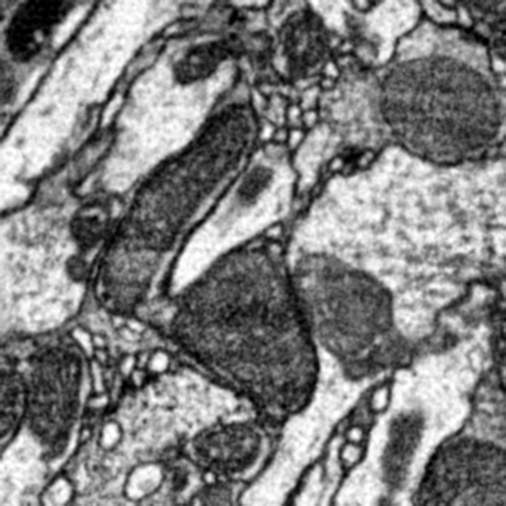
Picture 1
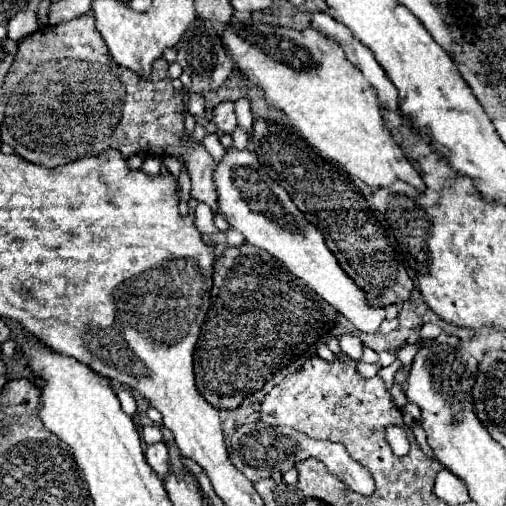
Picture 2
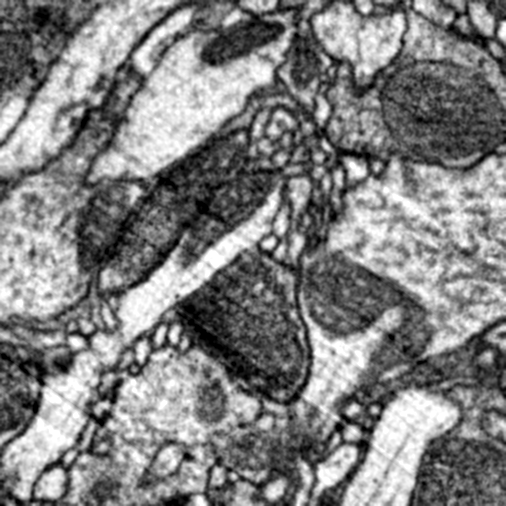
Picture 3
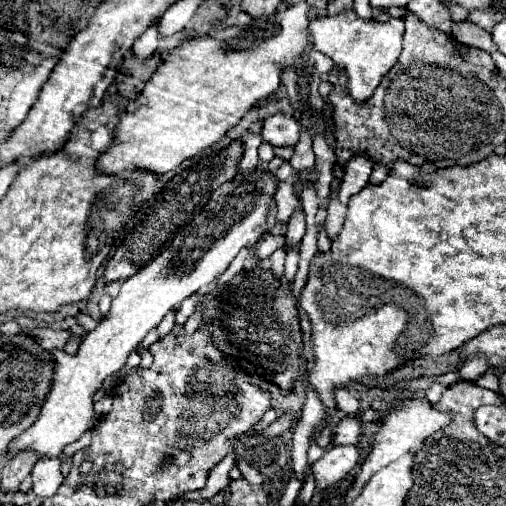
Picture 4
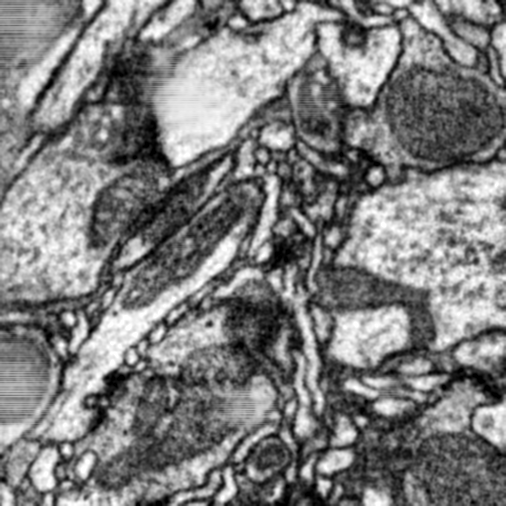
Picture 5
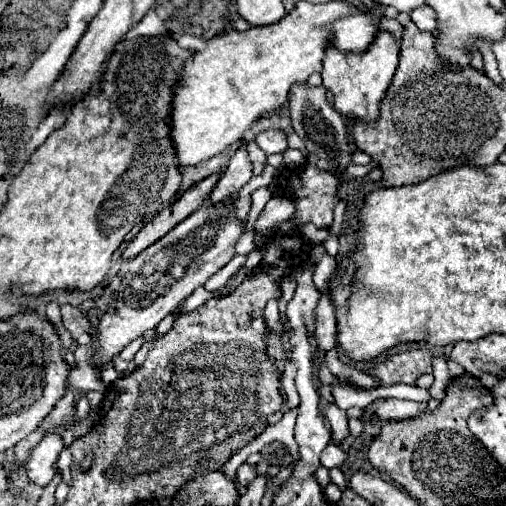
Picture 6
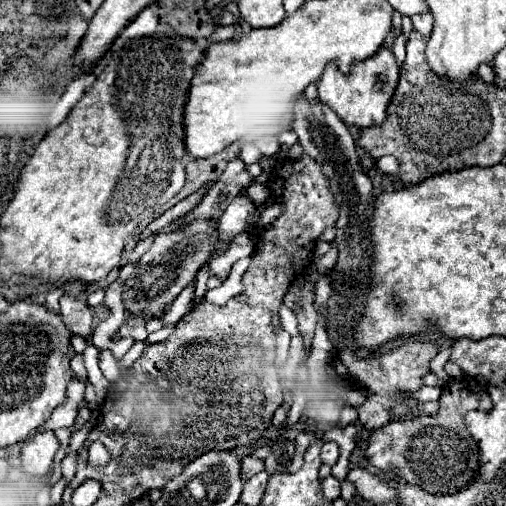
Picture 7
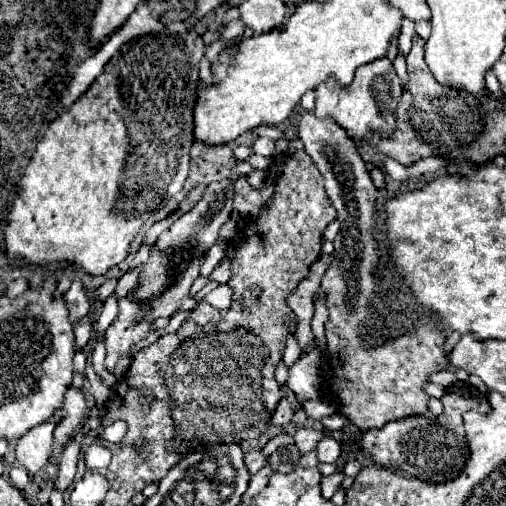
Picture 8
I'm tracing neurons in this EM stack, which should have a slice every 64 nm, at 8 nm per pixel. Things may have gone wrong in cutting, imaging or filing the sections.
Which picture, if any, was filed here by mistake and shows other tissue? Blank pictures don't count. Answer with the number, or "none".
none

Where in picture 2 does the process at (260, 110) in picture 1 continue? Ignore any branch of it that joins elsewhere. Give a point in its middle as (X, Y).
(244, 119)

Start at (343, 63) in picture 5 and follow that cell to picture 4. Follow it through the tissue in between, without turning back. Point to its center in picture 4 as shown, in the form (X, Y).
(366, 52)

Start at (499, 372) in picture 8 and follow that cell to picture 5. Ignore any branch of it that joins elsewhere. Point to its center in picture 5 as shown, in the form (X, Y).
(490, 354)

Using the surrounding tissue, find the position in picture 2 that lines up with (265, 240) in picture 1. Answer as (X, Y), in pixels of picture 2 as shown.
(240, 240)

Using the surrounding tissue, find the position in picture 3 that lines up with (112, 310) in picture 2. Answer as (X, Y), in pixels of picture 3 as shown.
(393, 310)

